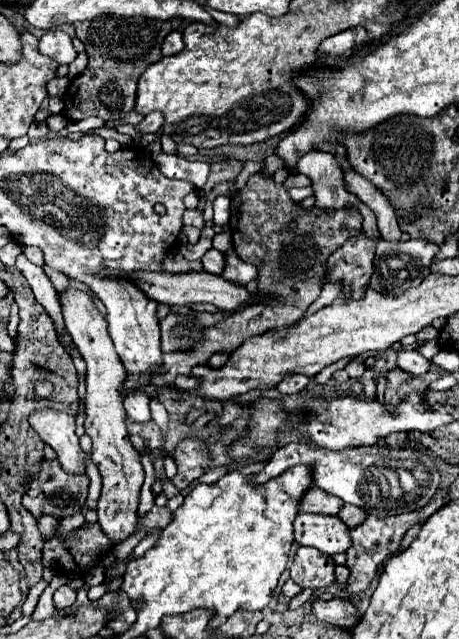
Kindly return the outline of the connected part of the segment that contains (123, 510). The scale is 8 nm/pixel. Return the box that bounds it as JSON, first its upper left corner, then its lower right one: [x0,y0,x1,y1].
[60,285,144,543]

